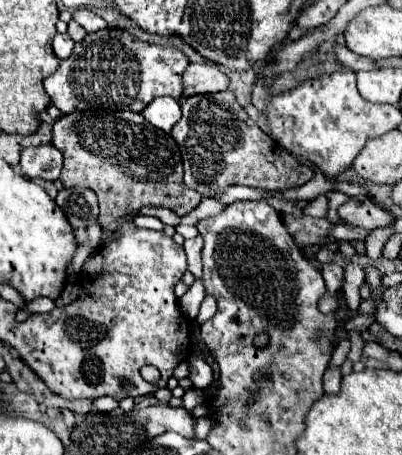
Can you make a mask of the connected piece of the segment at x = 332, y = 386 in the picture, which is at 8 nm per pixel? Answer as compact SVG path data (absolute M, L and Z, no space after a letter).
M329 367L323 377L323 389L325 393L337 393L341 381L341 367Z

